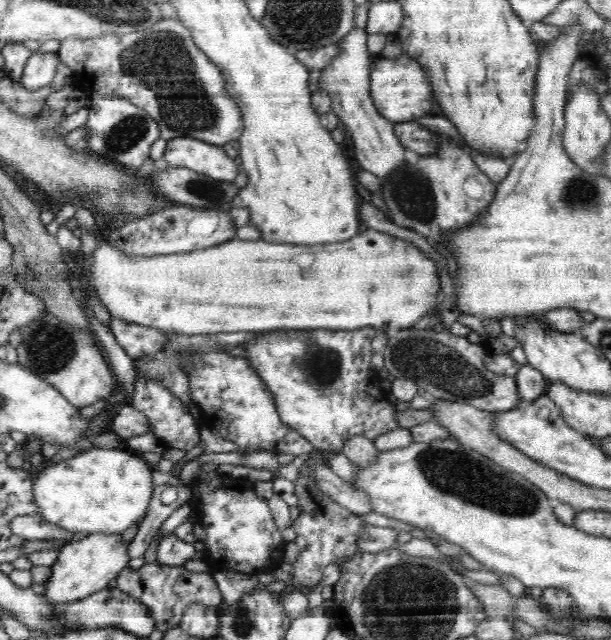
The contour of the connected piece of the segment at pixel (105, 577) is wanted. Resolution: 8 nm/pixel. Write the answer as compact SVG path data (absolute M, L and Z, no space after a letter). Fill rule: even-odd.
M97 531L96 534L86 534L83 539L70 540L66 546L59 550L56 564L52 566L52 576L46 582L43 596L51 604L68 604L74 600L82 600L98 590L105 589L112 579L118 579L119 575L127 568L130 558L127 555L128 543L121 541L122 531Z

